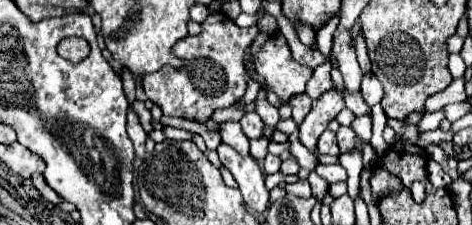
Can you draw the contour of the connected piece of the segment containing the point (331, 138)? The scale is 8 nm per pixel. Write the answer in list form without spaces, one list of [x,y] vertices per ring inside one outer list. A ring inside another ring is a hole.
[[[329,129],[325,133],[321,133],[319,141],[317,141],[317,151],[325,153],[325,155],[339,155],[339,147],[337,147],[337,139],[335,133],[331,133]]]

